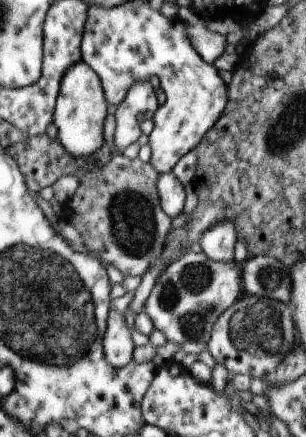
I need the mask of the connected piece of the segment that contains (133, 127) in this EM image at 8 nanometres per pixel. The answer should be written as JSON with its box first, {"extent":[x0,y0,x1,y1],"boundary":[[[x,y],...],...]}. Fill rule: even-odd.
{"extent":[113,81,158,152],"boundary":[[[141,81],[130,86],[124,99],[116,107],[113,142],[121,152],[126,146],[139,138],[137,114],[146,110],[154,112],[158,104],[151,85],[147,81]]]}

